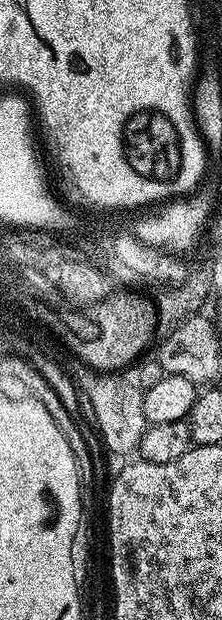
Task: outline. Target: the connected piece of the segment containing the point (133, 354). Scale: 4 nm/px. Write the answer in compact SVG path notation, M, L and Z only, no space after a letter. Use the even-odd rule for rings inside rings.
M119 288L116 294L104 297L99 305L103 307L103 318L99 318L99 338L103 342L87 342L87 346L79 346L83 357L78 361L91 367L92 370L119 372L131 365L140 357L139 354L156 337L159 325L156 305L150 297L136 292L131 288Z

